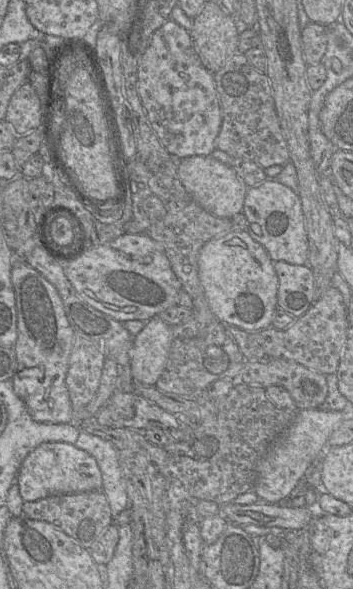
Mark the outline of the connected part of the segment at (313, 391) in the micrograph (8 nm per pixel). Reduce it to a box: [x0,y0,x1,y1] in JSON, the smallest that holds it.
[232,358,328,410]

